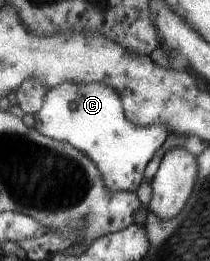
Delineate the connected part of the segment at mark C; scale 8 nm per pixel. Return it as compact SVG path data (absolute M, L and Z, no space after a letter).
M65 81L49 89L43 97L41 109L33 115L34 128L43 136L56 137L84 151L88 159L100 167L105 188L112 191L134 192L142 179L142 169L168 131L164 124L140 127L124 115L120 97L110 87L88 82L88 85Z

